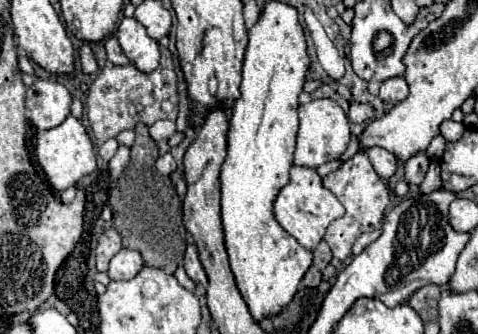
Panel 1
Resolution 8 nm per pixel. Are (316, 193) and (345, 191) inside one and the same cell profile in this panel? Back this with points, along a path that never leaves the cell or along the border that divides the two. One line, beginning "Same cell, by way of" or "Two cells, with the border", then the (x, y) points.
Two cells, with the border (323, 179), (324, 188), (333, 192), (345, 208), (344, 216), (334, 220), (328, 226), (324, 239)

